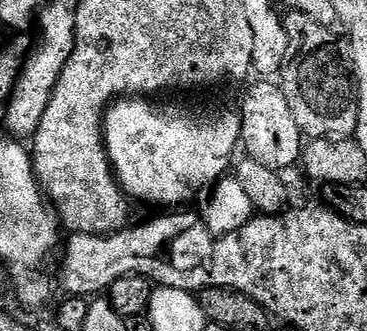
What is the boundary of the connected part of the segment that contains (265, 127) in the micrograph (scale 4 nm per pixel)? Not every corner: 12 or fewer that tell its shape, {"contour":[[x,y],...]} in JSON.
{"contour":[[262,80],[242,104],[249,157],[286,172],[304,135],[281,85]]}

